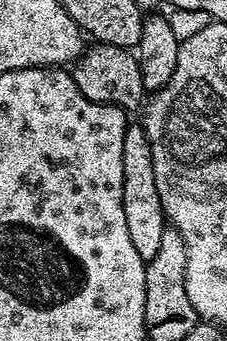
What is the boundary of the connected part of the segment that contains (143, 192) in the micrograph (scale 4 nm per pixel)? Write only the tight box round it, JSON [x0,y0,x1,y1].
[121,123,169,262]

